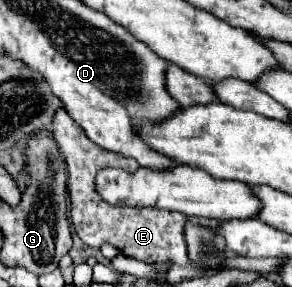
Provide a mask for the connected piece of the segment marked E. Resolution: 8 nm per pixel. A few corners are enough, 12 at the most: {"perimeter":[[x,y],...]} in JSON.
{"perimeter":[[60,108],[52,136],[68,164],[70,220],[86,246],[144,264],[190,262],[186,216],[106,204],[100,168],[138,168],[102,150]]}

